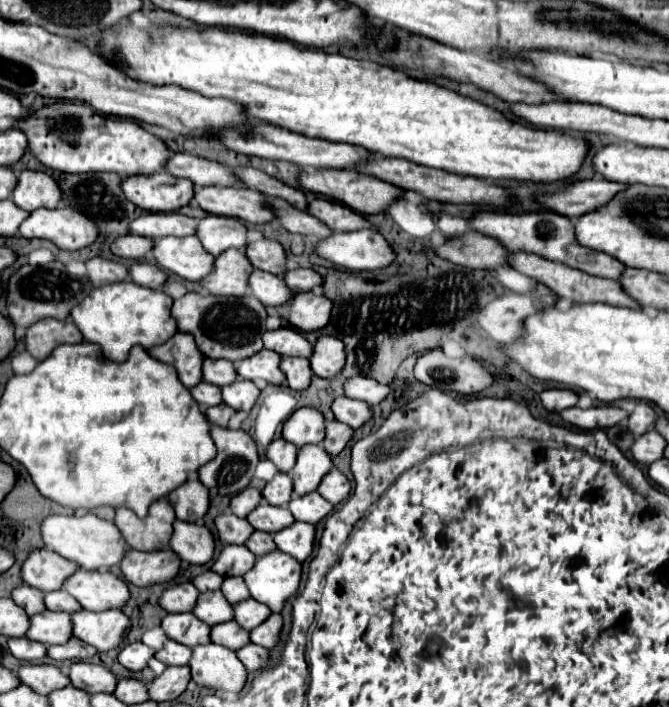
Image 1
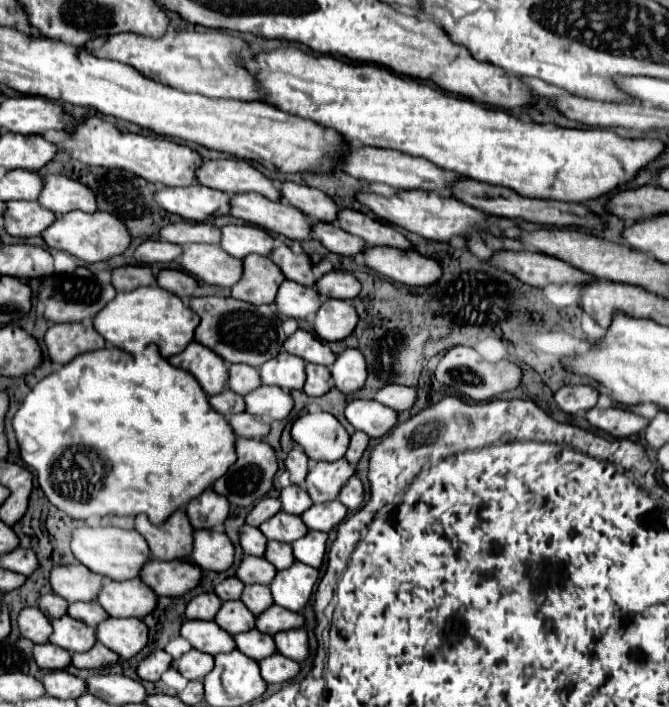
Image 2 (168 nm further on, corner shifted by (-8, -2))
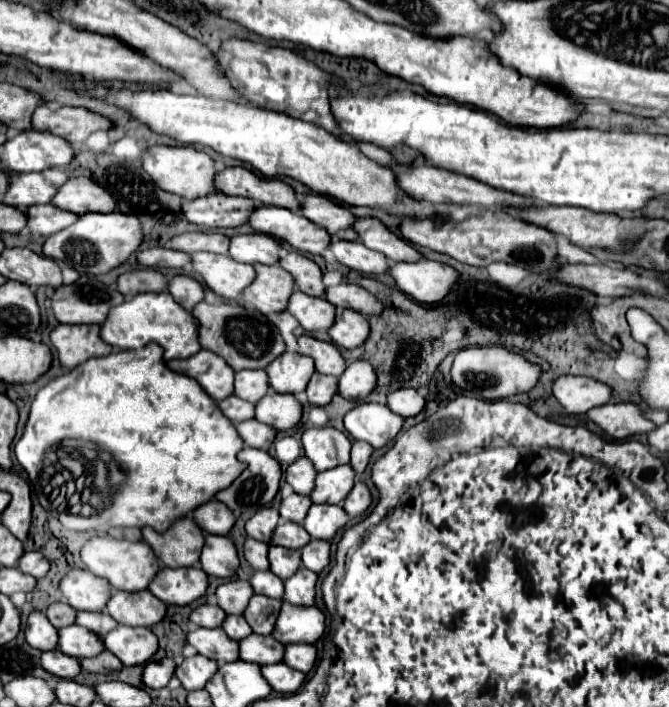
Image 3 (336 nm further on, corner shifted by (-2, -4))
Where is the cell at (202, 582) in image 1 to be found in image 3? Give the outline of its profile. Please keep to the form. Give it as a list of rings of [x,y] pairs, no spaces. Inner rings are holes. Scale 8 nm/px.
[[[228,581],[228,583],[220,585],[216,591],[218,605],[228,615],[242,615],[244,609],[248,607],[248,601],[252,595],[254,595],[254,589],[250,587],[248,581]]]

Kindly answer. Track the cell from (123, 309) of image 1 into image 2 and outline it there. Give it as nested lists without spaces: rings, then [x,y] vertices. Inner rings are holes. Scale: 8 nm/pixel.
[[[156,285],[138,287],[134,291],[118,293],[112,303],[108,303],[104,309],[98,311],[98,315],[92,319],[94,329],[106,339],[106,343],[128,351],[134,357],[140,357],[146,345],[154,343],[160,349],[160,355],[164,359],[184,351],[184,347],[192,341],[194,329],[198,327],[200,317],[188,309],[180,297],[172,295],[170,291],[164,291]]]

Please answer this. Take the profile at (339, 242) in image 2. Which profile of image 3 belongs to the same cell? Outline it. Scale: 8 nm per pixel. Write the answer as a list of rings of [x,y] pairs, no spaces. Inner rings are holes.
[[[334,241],[330,245],[330,251],[336,255],[336,259],[346,265],[348,269],[360,271],[360,273],[368,273],[368,275],[380,275],[380,273],[388,273],[390,263],[388,257],[372,251],[368,247],[364,247],[358,241]]]

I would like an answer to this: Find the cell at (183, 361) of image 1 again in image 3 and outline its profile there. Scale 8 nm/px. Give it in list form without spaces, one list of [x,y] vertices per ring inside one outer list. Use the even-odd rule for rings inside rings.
[[[200,351],[190,359],[168,361],[168,367],[176,373],[196,379],[202,389],[216,401],[234,395],[234,369],[216,353]]]

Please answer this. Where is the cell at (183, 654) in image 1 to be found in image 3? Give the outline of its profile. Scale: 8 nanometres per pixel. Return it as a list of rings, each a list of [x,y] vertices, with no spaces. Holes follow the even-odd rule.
[[[194,655],[194,657],[186,657],[176,667],[176,677],[180,679],[186,691],[200,691],[216,671],[218,671],[218,661],[212,661],[202,655]]]

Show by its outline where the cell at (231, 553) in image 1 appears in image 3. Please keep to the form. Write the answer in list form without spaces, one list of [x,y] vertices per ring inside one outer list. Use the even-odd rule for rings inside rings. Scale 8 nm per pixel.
[[[256,571],[250,579],[250,585],[256,593],[266,595],[270,599],[282,599],[284,595],[284,581],[276,577],[272,571]]]

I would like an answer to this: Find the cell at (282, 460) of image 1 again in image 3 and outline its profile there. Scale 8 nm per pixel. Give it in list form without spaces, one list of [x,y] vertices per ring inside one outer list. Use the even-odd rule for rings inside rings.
[[[300,457],[298,461],[294,461],[288,471],[286,471],[286,481],[288,485],[292,485],[292,489],[298,495],[310,495],[314,489],[314,479],[316,479],[318,471],[314,469],[312,461],[306,457]]]

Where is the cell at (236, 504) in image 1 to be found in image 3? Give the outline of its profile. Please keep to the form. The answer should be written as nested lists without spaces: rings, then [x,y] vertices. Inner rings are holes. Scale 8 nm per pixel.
[[[264,507],[246,523],[246,533],[248,533],[248,537],[252,537],[256,541],[270,543],[278,521],[280,521],[278,511],[274,507]]]

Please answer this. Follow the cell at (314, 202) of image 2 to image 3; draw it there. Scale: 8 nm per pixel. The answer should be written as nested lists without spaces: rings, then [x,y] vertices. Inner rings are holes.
[[[306,195],[302,197],[300,213],[308,217],[318,227],[326,229],[332,237],[344,239],[344,241],[358,241],[358,235],[354,231],[356,217],[350,209],[344,205],[330,201],[324,195]]]

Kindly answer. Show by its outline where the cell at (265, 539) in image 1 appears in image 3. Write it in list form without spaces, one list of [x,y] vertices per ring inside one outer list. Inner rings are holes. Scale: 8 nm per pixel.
[[[270,547],[270,571],[276,573],[280,579],[292,577],[300,569],[300,553],[286,549],[286,547]]]

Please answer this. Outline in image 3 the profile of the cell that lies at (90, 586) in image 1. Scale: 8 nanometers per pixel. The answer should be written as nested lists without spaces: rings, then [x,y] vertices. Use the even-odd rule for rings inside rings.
[[[118,591],[108,603],[108,613],[122,625],[152,627],[164,619],[166,603],[156,599],[150,591],[140,593]]]

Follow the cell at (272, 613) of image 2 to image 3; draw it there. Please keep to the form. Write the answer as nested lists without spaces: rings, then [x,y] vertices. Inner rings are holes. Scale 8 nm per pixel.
[[[284,601],[272,637],[276,637],[284,645],[290,643],[314,645],[324,635],[324,629],[326,629],[326,617],[318,607],[292,605]]]

